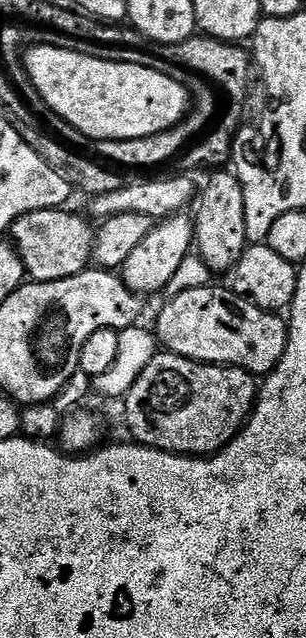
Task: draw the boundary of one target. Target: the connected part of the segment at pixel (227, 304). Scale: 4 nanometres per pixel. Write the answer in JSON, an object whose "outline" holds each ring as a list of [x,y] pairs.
{"outline":[[[217,283],[183,291],[165,301],[157,317],[155,336],[162,350],[186,357],[192,361],[204,361],[207,365],[233,365],[254,375],[267,375],[283,359],[287,347],[289,326],[284,316],[268,309],[260,309],[255,303],[233,293],[232,288],[220,289]]]}

